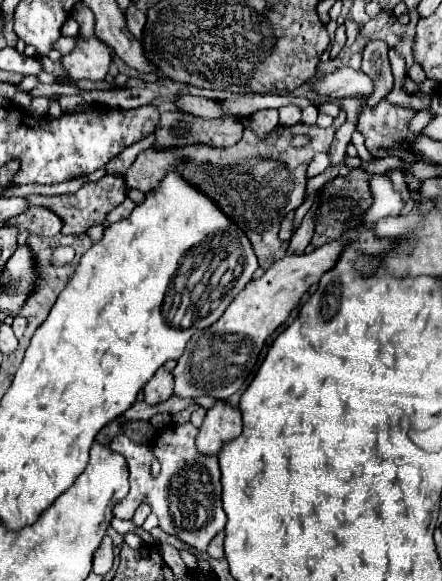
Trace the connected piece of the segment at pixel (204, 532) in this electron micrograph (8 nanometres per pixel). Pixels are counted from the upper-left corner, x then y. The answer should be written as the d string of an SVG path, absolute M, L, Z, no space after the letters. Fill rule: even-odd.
M188 421L182 425L172 425L156 431L152 445L148 443L138 445L126 435L118 435L112 439L110 449L126 457L130 471L128 477L130 491L114 507L114 517L132 519L138 505L146 499L152 513L160 519L160 527L166 533L180 537L184 543L188 543L198 551L206 551L212 537L224 529L226 513L222 509L222 499L220 499L222 485L220 485L218 459L198 453L194 443L196 433L198 429ZM154 459L160 461L160 473L152 479L150 465Z

